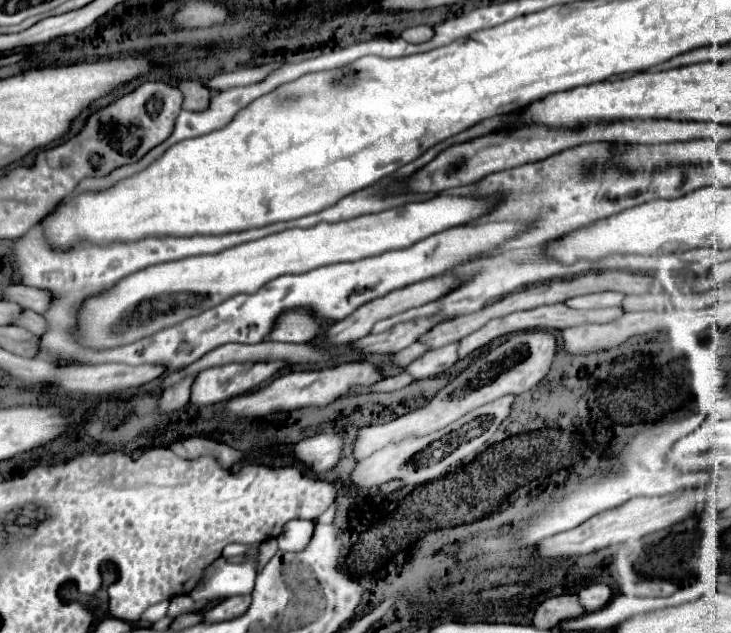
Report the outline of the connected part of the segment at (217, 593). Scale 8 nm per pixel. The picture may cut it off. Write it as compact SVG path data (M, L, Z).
M224 557L212 561L196 587L188 593L194 601L222 601L234 595L252 593L256 579L254 561L230 563Z

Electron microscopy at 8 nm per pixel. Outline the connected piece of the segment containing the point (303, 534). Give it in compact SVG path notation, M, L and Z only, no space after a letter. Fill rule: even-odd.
M306 519L288 521L282 533L276 537L279 549L288 552L302 551L310 541L310 531L314 531L314 521Z

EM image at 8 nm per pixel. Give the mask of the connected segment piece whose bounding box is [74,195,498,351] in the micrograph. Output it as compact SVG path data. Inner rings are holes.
M438 195L382 213L360 215L350 221L318 223L310 229L282 231L278 235L248 241L214 255L196 255L180 261L150 265L120 279L110 289L86 297L76 311L74 337L82 347L98 351L128 345L166 327L172 327L188 317L196 317L238 293L254 293L280 275L306 273L324 265L358 261L390 249L410 247L420 239L426 239L450 227L464 225L480 217L482 213L488 213L496 205L496 201L498 197L480 201Z

